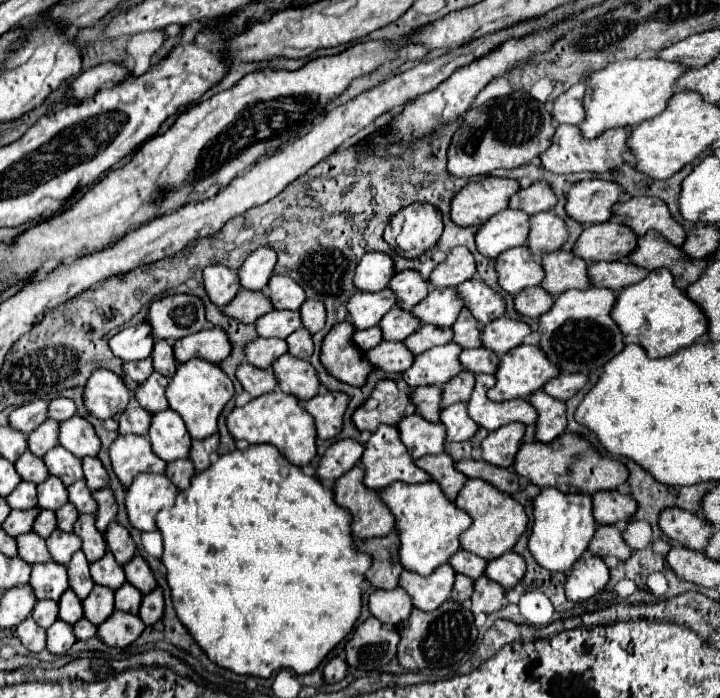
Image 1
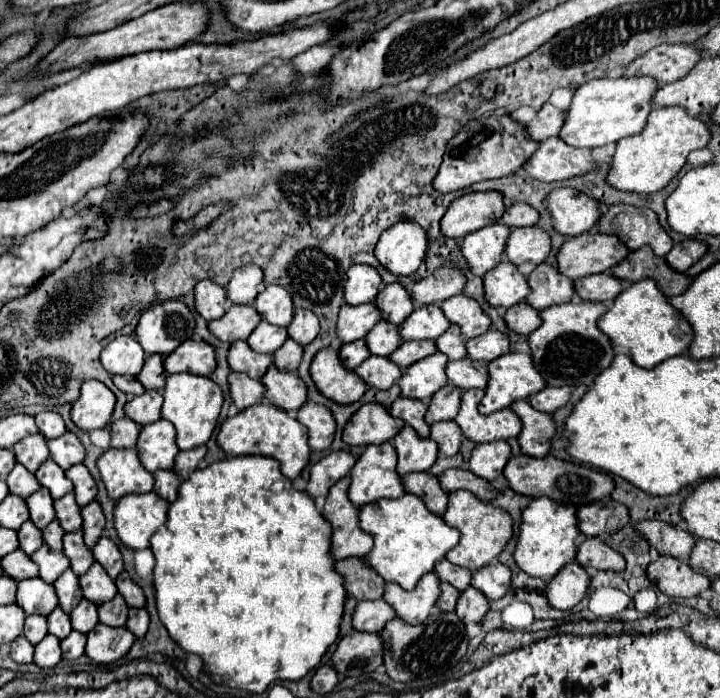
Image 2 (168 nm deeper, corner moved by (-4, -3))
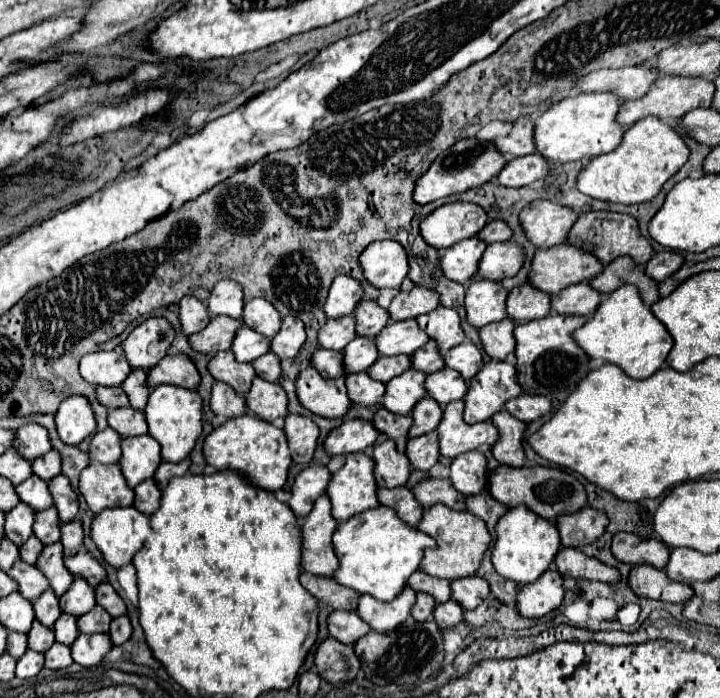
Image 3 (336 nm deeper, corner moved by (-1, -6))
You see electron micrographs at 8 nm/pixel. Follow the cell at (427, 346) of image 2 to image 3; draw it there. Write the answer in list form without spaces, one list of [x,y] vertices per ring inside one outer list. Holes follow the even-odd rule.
[[[398,354],[398,356],[380,356],[370,368],[368,374],[374,378],[380,378],[380,382],[390,382],[394,376],[402,374],[410,368],[410,356]]]

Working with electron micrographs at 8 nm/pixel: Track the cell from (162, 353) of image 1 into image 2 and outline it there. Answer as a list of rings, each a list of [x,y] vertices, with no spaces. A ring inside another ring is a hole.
[[[149,355],[145,359],[145,365],[137,379],[143,383],[145,389],[161,391],[165,387],[165,371],[163,371],[163,357],[161,355]]]

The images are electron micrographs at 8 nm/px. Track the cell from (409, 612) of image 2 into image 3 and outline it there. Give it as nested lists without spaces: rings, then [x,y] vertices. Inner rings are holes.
[[[404,588],[398,598],[392,602],[380,602],[370,594],[364,594],[358,604],[358,614],[362,620],[366,620],[372,630],[378,632],[392,632],[396,630],[406,618],[410,618],[412,608],[416,604],[416,590]]]

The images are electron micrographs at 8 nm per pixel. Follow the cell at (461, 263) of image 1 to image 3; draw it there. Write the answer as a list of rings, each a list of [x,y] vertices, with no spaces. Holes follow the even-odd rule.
[[[414,286],[408,294],[400,292],[388,312],[392,320],[406,320],[406,318],[418,318],[420,314],[426,314],[430,310],[436,310],[440,304],[440,294],[436,290],[424,288],[424,286]]]

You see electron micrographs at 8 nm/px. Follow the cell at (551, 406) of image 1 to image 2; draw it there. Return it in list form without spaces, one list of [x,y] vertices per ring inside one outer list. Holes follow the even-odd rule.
[[[517,401],[509,405],[509,409],[515,411],[523,423],[523,429],[517,437],[521,453],[529,457],[545,457],[549,453],[551,437],[555,433],[553,417],[533,409],[527,401]]]

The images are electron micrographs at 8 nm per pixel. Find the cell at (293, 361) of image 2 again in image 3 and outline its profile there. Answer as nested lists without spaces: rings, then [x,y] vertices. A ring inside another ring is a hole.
[[[274,352],[264,354],[262,358],[258,358],[254,364],[256,374],[262,376],[268,382],[278,382],[278,378],[282,376],[282,366],[280,366],[280,358]]]

